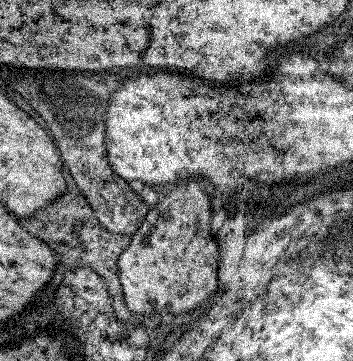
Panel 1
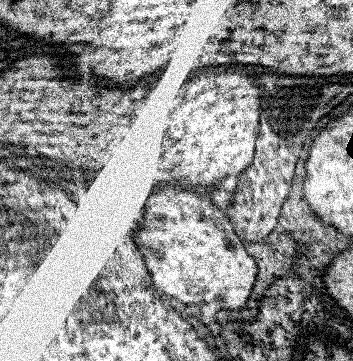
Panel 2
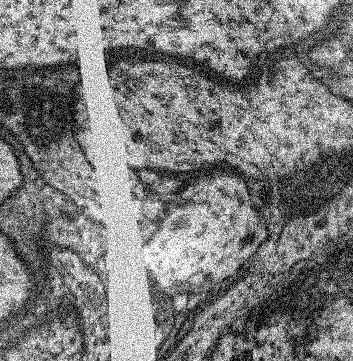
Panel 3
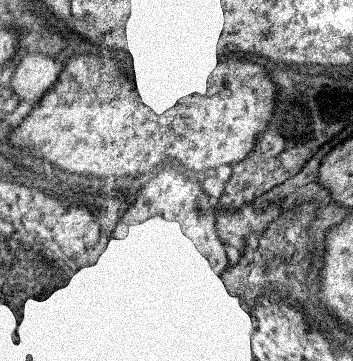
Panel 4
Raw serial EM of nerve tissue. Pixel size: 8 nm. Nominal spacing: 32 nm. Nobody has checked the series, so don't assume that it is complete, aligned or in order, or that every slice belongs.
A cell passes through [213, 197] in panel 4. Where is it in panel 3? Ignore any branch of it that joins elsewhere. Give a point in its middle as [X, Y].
[167, 186]

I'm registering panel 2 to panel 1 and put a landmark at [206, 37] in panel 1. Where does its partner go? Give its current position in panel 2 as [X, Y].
[143, 30]

